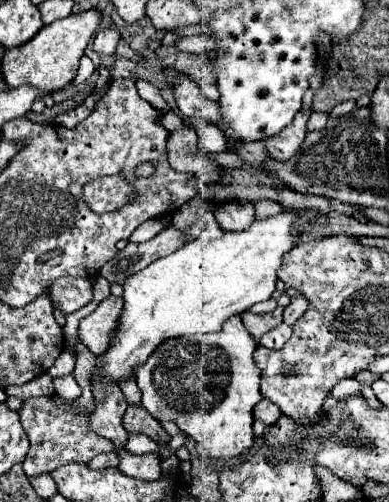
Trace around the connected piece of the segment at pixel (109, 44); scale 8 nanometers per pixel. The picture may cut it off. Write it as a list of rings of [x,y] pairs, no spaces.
[[[101,29],[97,35],[95,35],[95,41],[93,41],[93,51],[97,55],[115,55],[115,49],[119,45],[119,31],[115,29]]]

